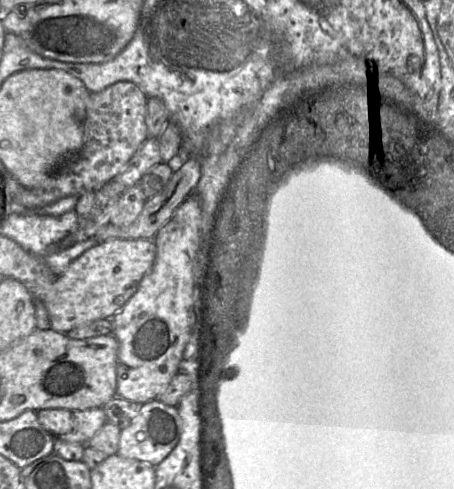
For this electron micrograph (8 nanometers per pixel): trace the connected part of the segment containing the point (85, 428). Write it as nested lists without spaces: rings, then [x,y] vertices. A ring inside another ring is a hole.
[[[101,407],[87,410],[49,408],[36,412],[39,423],[53,438],[72,443],[87,444],[107,422]]]

